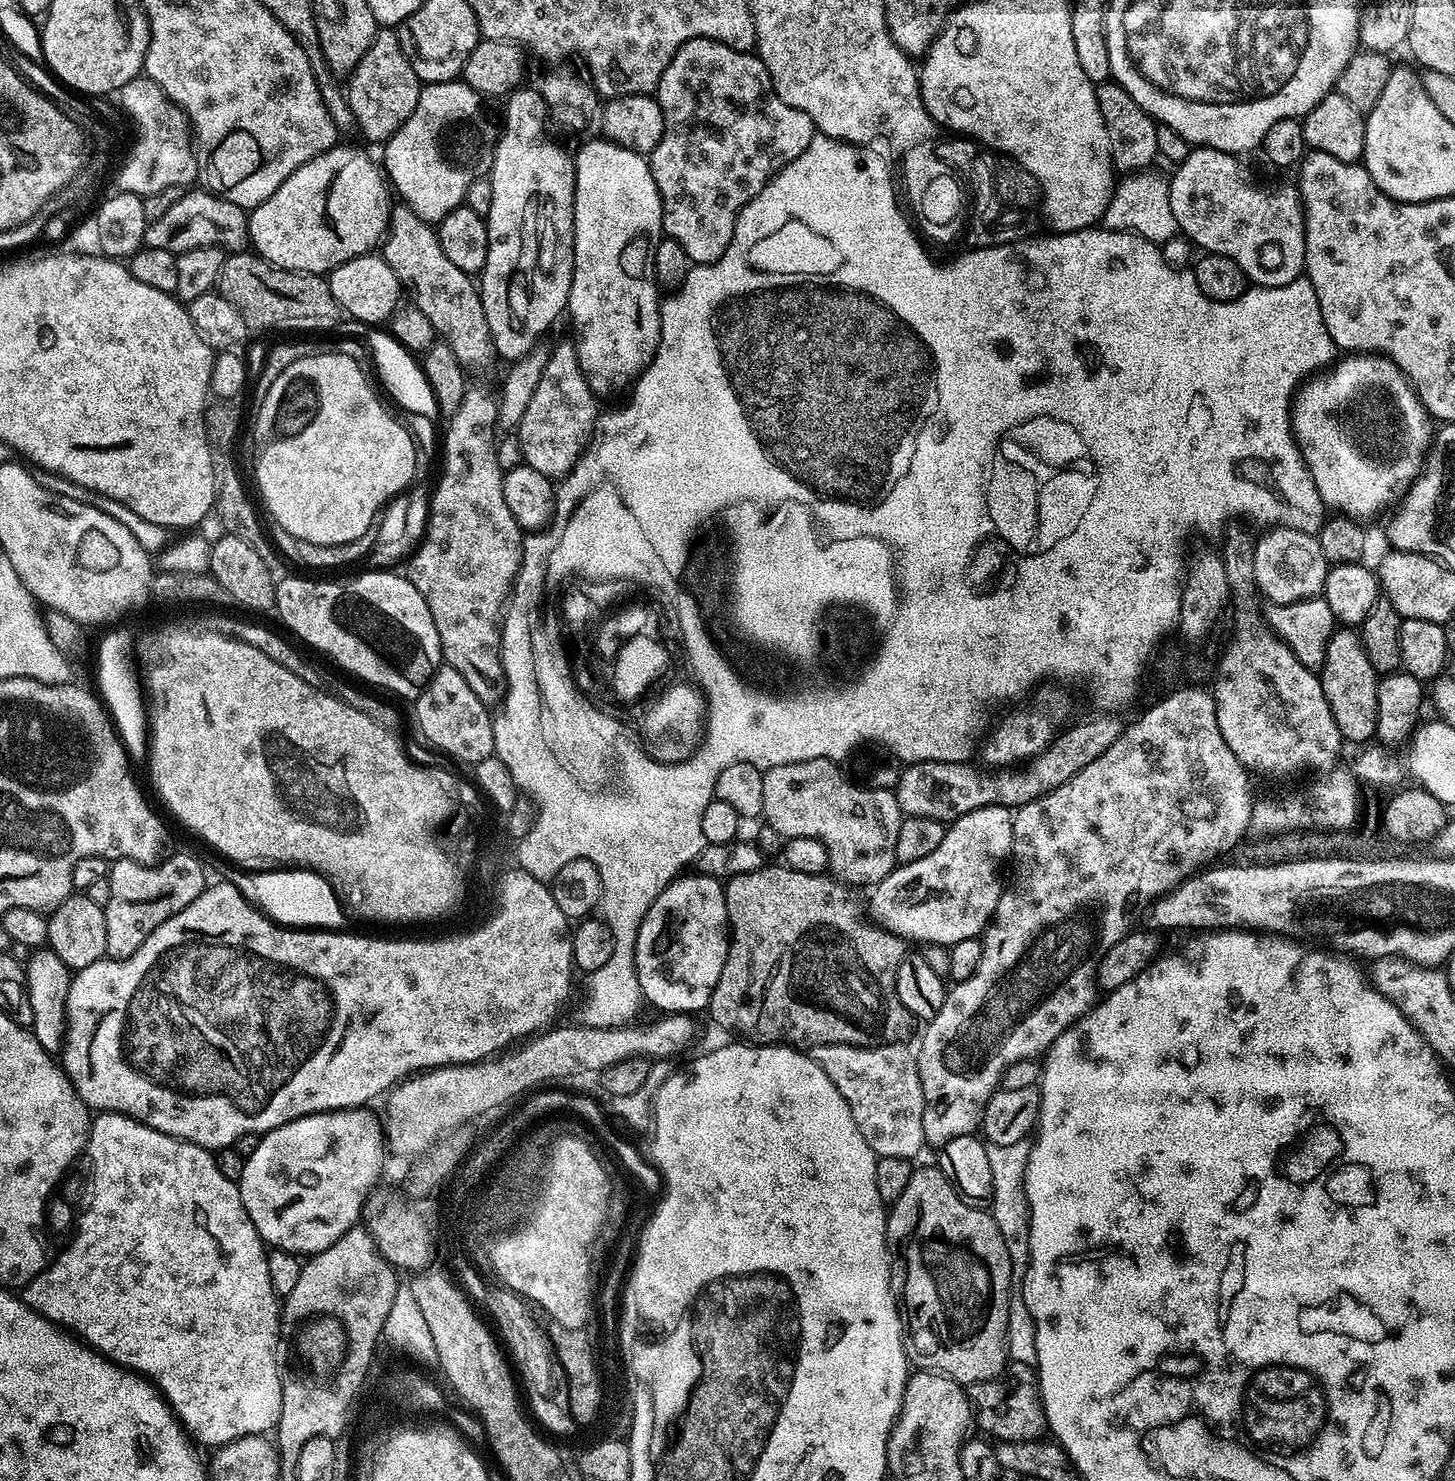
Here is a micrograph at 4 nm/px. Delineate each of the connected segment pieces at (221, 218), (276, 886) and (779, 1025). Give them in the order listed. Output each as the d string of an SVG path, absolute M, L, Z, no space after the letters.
M199 190L173 199L162 218L151 221L144 232L144 247L154 250L170 250L174 253L200 248L203 244L214 244L225 250L244 250L249 247L248 212L226 202L226 198L213 192Z
M274 868L257 872L236 870L230 880L244 897L252 904L258 905L277 925L318 930L338 930L344 926L345 909L339 895L316 872L293 868Z
M765 866L752 873L737 874L726 880L724 884L724 897L726 898L726 914L730 939L726 962L722 966L722 974L712 991L708 1003L707 1015L712 1015L712 1020L720 1028L728 1032L737 1032L737 1037L754 1044L783 1044L795 1046L800 1050L811 1050L827 1044L853 1044L859 1048L871 1048L877 1044L899 1044L907 1041L908 1031L914 1025L914 1018L902 1006L896 993L896 971L906 955L905 941L899 936L873 922L869 913L860 905L860 900L855 896L853 889L844 881L833 878L828 874L815 876L814 874L798 874L798 870L787 866L771 868Z

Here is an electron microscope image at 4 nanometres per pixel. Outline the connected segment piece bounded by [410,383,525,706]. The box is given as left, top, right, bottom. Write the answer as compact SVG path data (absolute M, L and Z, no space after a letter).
M475 383L465 389L458 410L454 410L447 421L448 433L442 436L444 473L436 484L436 492L434 488L430 496L427 528L410 556L410 579L418 594L426 598L426 606L430 606L430 618L434 618L434 626L438 630L443 663L458 670L458 674L466 678L470 690L474 690L480 701L489 706L503 697L506 687L504 667L500 661L500 625L506 601L524 560L525 538L519 522L514 514L510 514L510 506L506 506L506 494L502 494L505 469L498 466L496 457L498 410L497 397L490 389Z

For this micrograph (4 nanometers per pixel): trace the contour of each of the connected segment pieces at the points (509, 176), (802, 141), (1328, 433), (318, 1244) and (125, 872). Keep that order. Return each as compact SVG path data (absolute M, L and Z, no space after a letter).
M521 86L507 97L508 109L504 112L504 132L499 133L496 150L492 154L492 167L490 179L494 190L494 202L490 202L490 210L486 217L488 226L488 249L486 250L486 262L483 272L478 276L478 287L480 289L480 301L482 310L486 314L486 322L490 326L492 335L492 347L495 355L501 356L507 362L515 362L523 359L533 348L541 343L540 335L555 322L561 315L565 315L568 306L568 295L570 294L570 282L574 274L574 186L576 185L576 166L571 155L567 156L560 148L552 144L544 144L544 124L546 125L546 109L544 100L535 87L527 88Z
M694 38L690 42L686 42L676 51L674 58L670 62L670 66L666 66L666 70L658 82L654 98L659 102L660 109L662 110L664 133L658 142L658 146L650 153L650 163L652 166L652 177L658 186L660 197L664 203L664 231L667 239L677 240L682 246L682 250L686 250L686 254L692 260L693 265L712 264L718 258L722 258L722 254L730 246L730 238L734 234L737 214L785 166L790 162L794 162L794 158L798 158L798 154L802 154L807 150L812 141L812 137L817 135L816 127L812 125L810 114L802 114L802 110L794 110L794 106L786 106L786 102L782 102L782 98L778 98L778 94L772 85L770 74L766 70L764 63L760 61L759 56L752 52L739 52L722 42L707 40L706 38Z
M1348 354L1343 358L1345 359L1344 361L1341 359L1339 363L1327 373L1329 376L1326 377L1325 380L1316 380L1320 378L1309 379L1307 383L1299 389L1298 395L1294 400L1293 431L1297 434L1297 441L1301 445L1301 451L1305 454L1308 468L1312 471L1312 477L1318 486L1320 496L1324 499L1325 505L1327 505L1329 509L1337 510L1342 514L1349 514L1354 518L1365 518L1364 516L1372 516L1375 512L1382 511L1387 504L1390 506L1396 501L1399 501L1404 493L1407 492L1413 481L1416 480L1416 476L1421 470L1424 457L1428 451L1428 445L1432 442L1434 424L1427 410L1421 407L1419 400L1416 399L1416 392L1413 391L1412 385L1409 384L1404 373L1401 372L1391 360L1387 358L1363 358L1358 354Z
M368 1110L315 1112L303 1116L261 1135L258 1150L245 1159L242 1178L238 1181L242 1206L246 1206L250 1222L254 1222L269 1249L295 1254L321 1252L357 1227L364 1201L377 1185L384 1156L386 1141L381 1121L377 1117L375 1120Z
M180 852L177 856L172 856L161 859L155 864L139 864L133 860L117 860L109 867L108 881L110 882L110 902L102 905L104 917L106 918L106 946L108 947L107 955L113 960L125 960L134 954L134 950L138 950L138 946L142 946L142 942L146 942L146 938L150 938L150 934L154 930L158 930L158 926L162 926L162 922L166 922L166 918L170 918L174 914L178 914L182 910L186 910L186 906L190 906L190 902L194 902L194 898L198 898L204 893L206 881L204 881L204 868L192 856L187 856L186 853Z

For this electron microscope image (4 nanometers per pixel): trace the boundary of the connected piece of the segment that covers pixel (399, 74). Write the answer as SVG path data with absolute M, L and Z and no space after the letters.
M381 27L370 50L362 54L362 62L358 62L346 80L348 101L356 115L359 131L364 131L372 140L388 141L403 126L406 118L414 114L421 87L422 82L418 74L414 74L414 66L410 66L402 50L399 35L391 27Z

